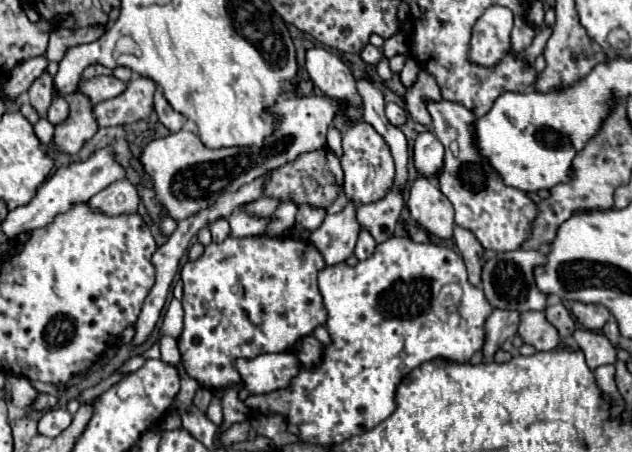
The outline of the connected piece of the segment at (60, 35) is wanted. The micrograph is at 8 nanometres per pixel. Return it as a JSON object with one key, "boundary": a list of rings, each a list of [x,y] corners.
{"boundary":[[[84,27],[84,29],[54,29],[50,33],[46,59],[48,61],[60,61],[64,57],[64,51],[70,45],[82,45],[92,43],[104,33],[104,27]]]}

